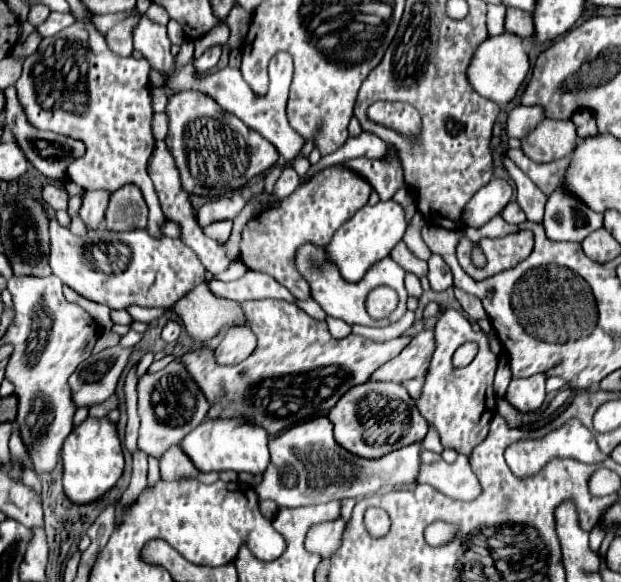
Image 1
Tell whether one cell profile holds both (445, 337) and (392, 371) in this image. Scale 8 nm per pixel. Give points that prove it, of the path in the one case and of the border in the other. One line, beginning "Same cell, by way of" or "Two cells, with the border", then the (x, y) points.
Two cells, with the border (415, 400), (422, 392), (423, 380), (426, 378), (427, 368), (430, 366), (431, 356), (435, 351), (435, 333), (432, 326)

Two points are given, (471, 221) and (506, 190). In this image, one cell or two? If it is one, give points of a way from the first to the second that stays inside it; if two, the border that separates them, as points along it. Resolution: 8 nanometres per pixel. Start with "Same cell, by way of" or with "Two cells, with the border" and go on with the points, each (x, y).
Same cell, by way of (504, 198)

